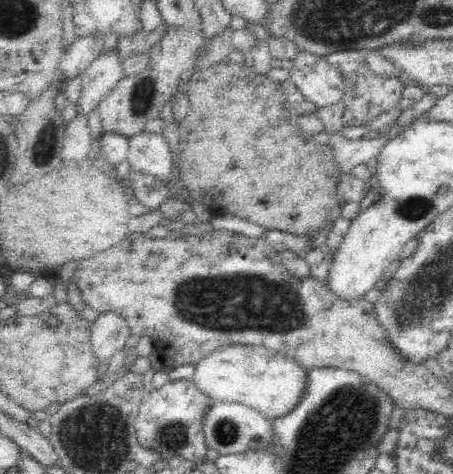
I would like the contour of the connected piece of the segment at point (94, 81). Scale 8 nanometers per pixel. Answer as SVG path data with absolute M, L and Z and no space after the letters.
M117 48L101 51L83 72L81 91L77 100L77 116L87 116L98 109L100 102L124 76Z

